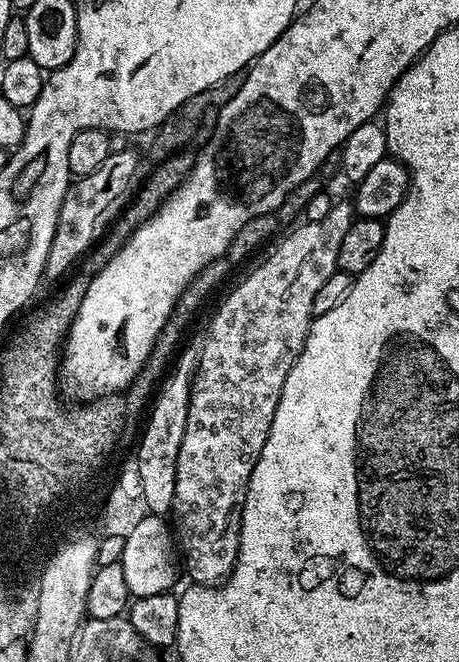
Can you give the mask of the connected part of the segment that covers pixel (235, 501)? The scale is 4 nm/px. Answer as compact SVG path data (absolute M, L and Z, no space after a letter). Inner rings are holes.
M336 202L330 214L319 222L297 223L300 225L289 236L282 237L280 245L221 302L208 328L208 337L202 343L200 360L192 375L186 432L182 434L182 446L178 449L174 502L170 513L182 568L188 571L192 584L223 584L236 565L240 549L240 523L246 490L250 486L250 474L254 474L262 446L266 446L286 378L304 349L308 329L314 319L314 297L326 278L338 271L338 246L342 246L342 237L346 235L346 230L350 230L353 219L351 203Z

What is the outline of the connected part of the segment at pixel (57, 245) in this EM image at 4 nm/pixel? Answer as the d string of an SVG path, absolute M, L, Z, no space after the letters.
M124 148L121 152L120 149L114 150L108 155L106 162L102 162L102 166L94 170L94 174L75 177L69 183L66 194L62 198L62 206L58 210L54 242L50 242L50 254L46 258L45 281L56 279L59 281L67 277L73 265L100 240L108 219L113 215L112 207L127 194L139 164L139 158L130 149Z

